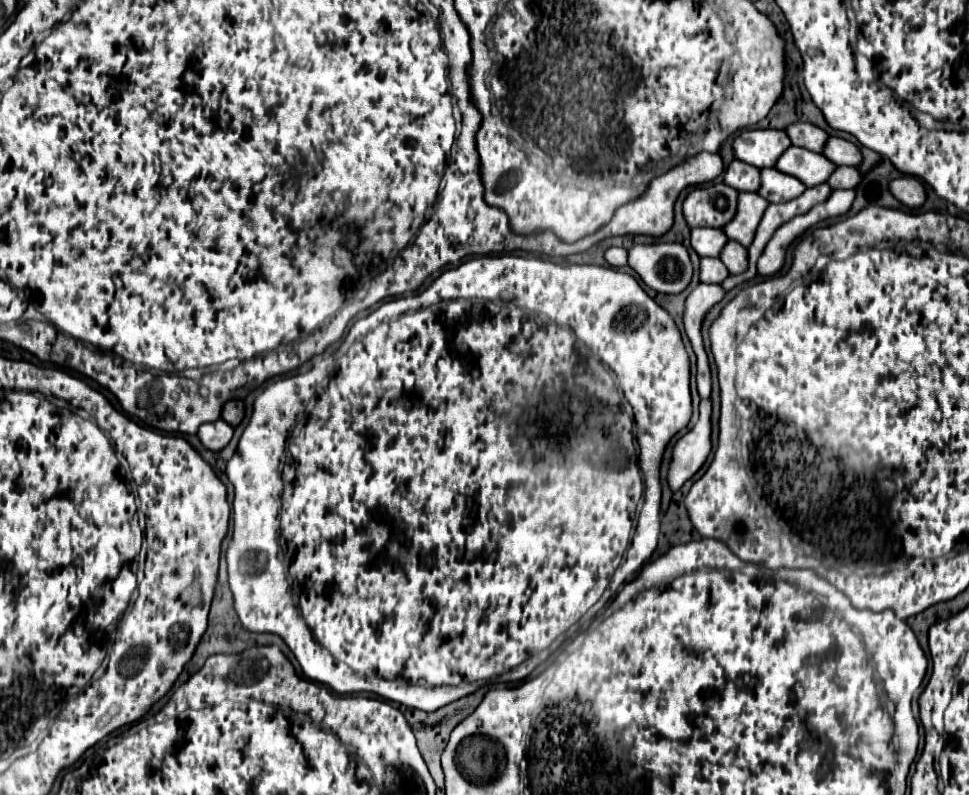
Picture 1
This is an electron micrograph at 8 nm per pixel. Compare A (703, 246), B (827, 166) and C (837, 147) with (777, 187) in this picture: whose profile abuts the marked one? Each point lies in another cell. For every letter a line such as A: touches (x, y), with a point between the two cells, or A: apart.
A: apart
B: touches (791, 176)
C: apart

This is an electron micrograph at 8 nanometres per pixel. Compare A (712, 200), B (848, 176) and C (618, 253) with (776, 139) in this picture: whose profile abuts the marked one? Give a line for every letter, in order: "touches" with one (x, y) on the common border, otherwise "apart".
A: apart
B: apart
C: apart

